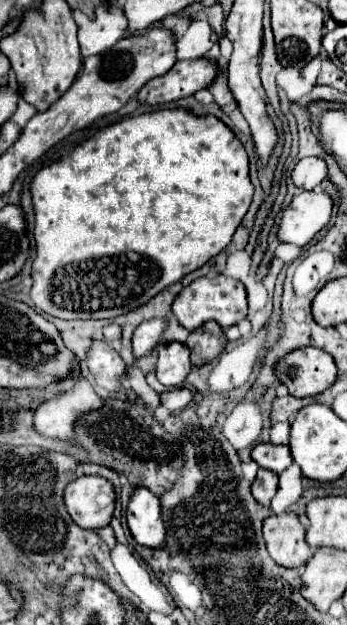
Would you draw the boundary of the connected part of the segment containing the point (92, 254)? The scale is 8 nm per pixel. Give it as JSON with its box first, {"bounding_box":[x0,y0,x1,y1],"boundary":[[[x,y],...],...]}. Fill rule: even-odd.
{"bounding_box":[31,109,253,319],"boundary":[[[155,109],[149,113],[127,117],[119,123],[107,125],[97,131],[83,145],[75,147],[67,157],[45,165],[35,179],[31,181],[33,205],[35,205],[35,241],[37,241],[37,257],[33,263],[33,287],[31,299],[35,307],[41,311],[59,317],[59,319],[113,319],[123,313],[129,313],[147,301],[151,301],[157,293],[167,289],[169,285],[183,279],[187,273],[203,267],[211,257],[221,253],[245,217],[251,199],[253,199],[253,183],[249,179],[249,157],[241,141],[235,133],[213,115],[193,115],[191,111],[177,109]]]}

